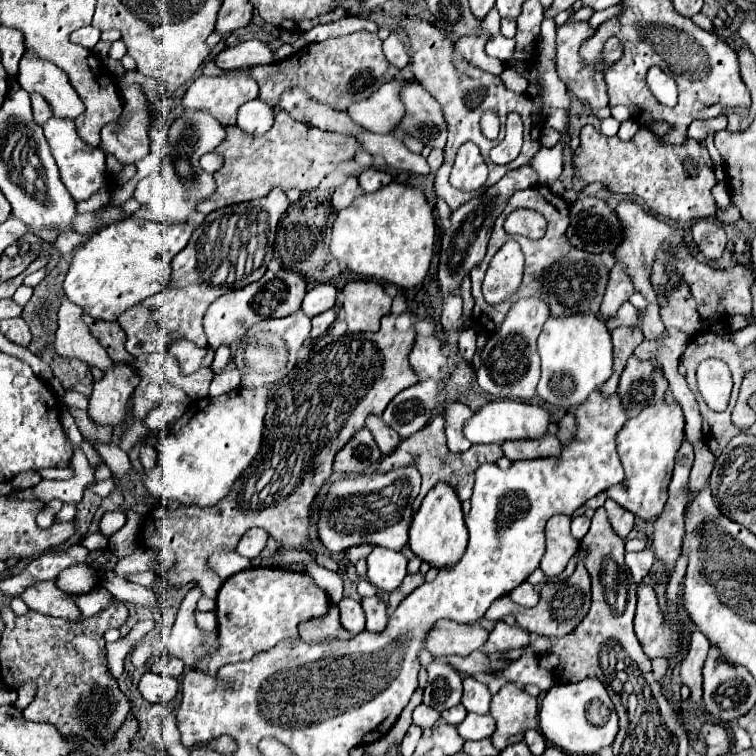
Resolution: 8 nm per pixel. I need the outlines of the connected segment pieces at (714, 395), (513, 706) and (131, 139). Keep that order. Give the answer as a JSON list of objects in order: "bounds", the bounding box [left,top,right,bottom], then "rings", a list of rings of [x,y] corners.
[{"bounds":[696,360,731,412],"rings":[[[705,360],[696,372],[698,390],[707,402],[707,406],[715,412],[723,412],[729,404],[731,394],[731,374],[725,362],[721,360]]]},{"bounds":[491,682,537,750],"rings":[[[507,682],[491,700],[491,716],[497,720],[497,730],[491,736],[493,746],[505,750],[523,738],[527,722],[537,716],[537,700]]]},{"bounds":[101,86,151,166],"rings":[[[119,86],[119,90],[123,98],[123,116],[119,122],[101,130],[101,150],[105,154],[115,154],[121,166],[127,166],[147,156],[147,128],[151,118],[139,86]]]}]

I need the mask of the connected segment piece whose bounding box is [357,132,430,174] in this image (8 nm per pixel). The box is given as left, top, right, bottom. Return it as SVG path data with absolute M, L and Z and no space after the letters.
M365 132L357 138L361 146L371 152L371 154L381 154L387 162L389 168L403 170L403 172L413 172L413 174L429 174L430 168L427 160L421 154L415 154L407 150L401 142L401 138L395 138L391 134L379 136L373 132Z

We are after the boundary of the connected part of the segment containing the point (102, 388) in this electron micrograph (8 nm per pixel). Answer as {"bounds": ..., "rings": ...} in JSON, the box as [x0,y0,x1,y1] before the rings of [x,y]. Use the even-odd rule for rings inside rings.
{"bounds":[87,364,139,428],"rings":[[[115,364],[113,370],[107,370],[103,374],[101,382],[93,384],[93,394],[89,398],[89,408],[87,408],[87,414],[93,420],[93,424],[111,426],[111,428],[117,428],[117,426],[125,424],[125,420],[127,420],[127,402],[129,402],[133,390],[135,390],[135,386],[139,384],[135,380],[139,380],[139,378],[137,378],[137,374],[133,372],[131,366]]]}

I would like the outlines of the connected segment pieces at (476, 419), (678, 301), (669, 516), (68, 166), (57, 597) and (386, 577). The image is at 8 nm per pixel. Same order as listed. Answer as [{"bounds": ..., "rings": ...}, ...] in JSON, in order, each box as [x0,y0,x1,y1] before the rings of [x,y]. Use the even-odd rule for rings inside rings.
[{"bounds":[465,400,551,444],"rings":[[[491,400],[465,426],[465,436],[471,444],[503,444],[507,440],[535,440],[541,438],[551,422],[551,414],[535,404],[517,400]]]},{"bounds":[661,282,701,336],"rings":[[[673,282],[673,286],[667,286],[669,292],[669,304],[665,308],[661,308],[661,320],[667,328],[675,326],[681,332],[685,332],[687,336],[693,336],[701,330],[701,318],[697,314],[695,308],[695,300],[689,294],[687,286],[679,286],[677,282]]]},{"bounds":[653,436,693,578],"rings":[[[683,436],[681,448],[675,456],[675,468],[673,468],[673,478],[669,484],[669,498],[667,504],[663,508],[663,512],[655,518],[653,522],[653,552],[655,558],[659,558],[665,564],[665,576],[671,578],[671,574],[675,572],[675,562],[681,554],[681,538],[683,538],[683,510],[687,506],[687,498],[689,498],[689,472],[691,472],[691,464],[693,464],[693,446],[689,444],[687,436]]]},{"bounds":[43,118,105,202],"rings":[[[49,118],[49,122],[43,126],[47,144],[51,148],[51,154],[61,170],[61,182],[67,186],[69,194],[79,202],[93,196],[103,184],[105,184],[105,154],[99,148],[91,148],[75,132],[73,120],[65,118]]]},{"bounds":[19,580,83,622],"rings":[[[37,580],[35,584],[27,586],[19,598],[37,612],[59,616],[69,622],[81,622],[83,614],[79,606],[71,600],[71,594],[57,586],[57,580]]]},{"bounds":[367,548,407,592],"rings":[[[375,548],[367,556],[367,578],[373,586],[393,592],[407,576],[407,558],[401,552],[389,550],[389,548]]]}]

